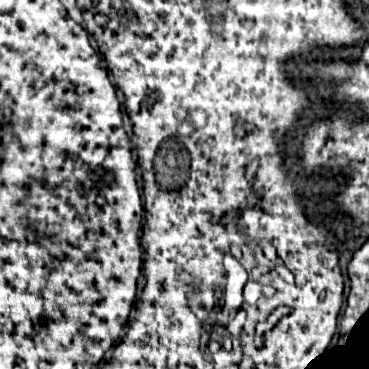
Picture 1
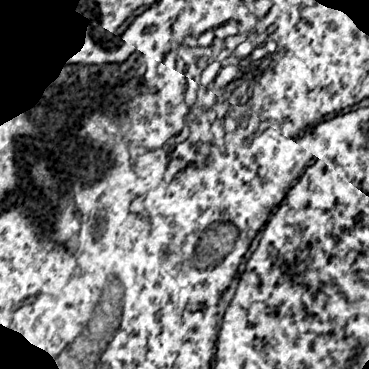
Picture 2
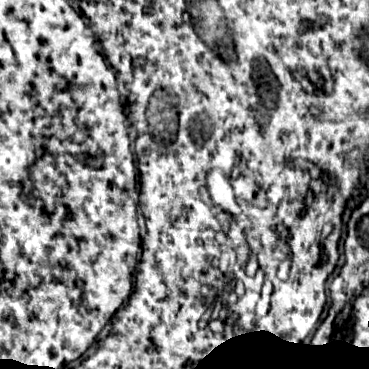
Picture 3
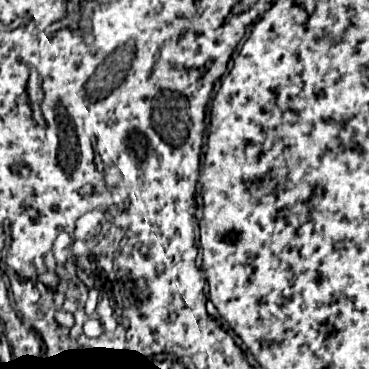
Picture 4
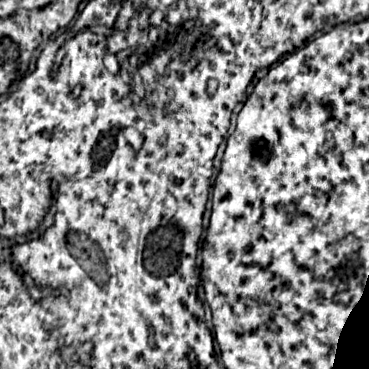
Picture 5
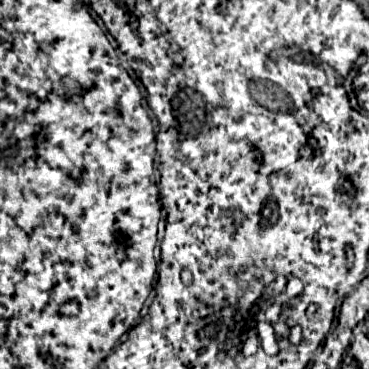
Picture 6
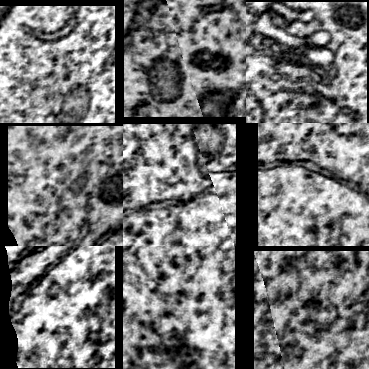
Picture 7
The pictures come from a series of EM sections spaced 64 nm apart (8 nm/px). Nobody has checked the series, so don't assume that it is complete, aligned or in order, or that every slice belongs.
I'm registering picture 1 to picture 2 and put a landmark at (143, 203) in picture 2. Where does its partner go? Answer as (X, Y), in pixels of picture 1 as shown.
(255, 145)

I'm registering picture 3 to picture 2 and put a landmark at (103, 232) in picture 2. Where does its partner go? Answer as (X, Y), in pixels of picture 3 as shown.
(257, 72)

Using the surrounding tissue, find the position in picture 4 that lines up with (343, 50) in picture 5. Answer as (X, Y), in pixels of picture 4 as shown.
(282, 354)

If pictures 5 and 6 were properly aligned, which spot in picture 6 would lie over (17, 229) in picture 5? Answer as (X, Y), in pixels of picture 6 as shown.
(332, 94)

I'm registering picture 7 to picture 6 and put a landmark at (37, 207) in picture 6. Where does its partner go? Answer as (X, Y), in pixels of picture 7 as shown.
(223, 316)

